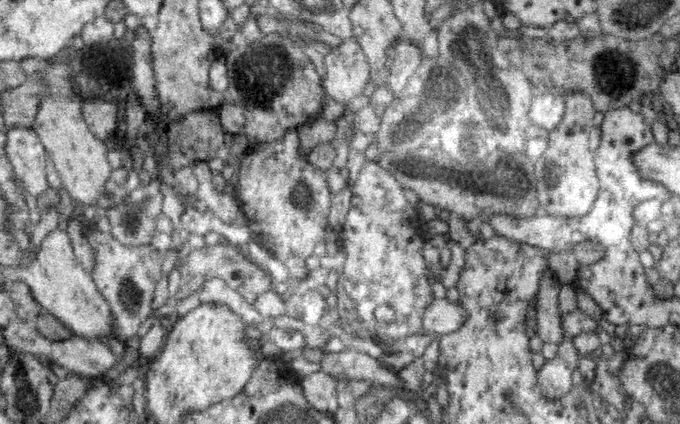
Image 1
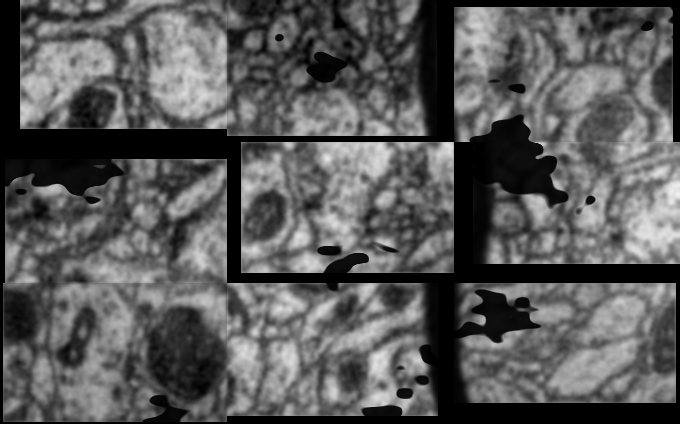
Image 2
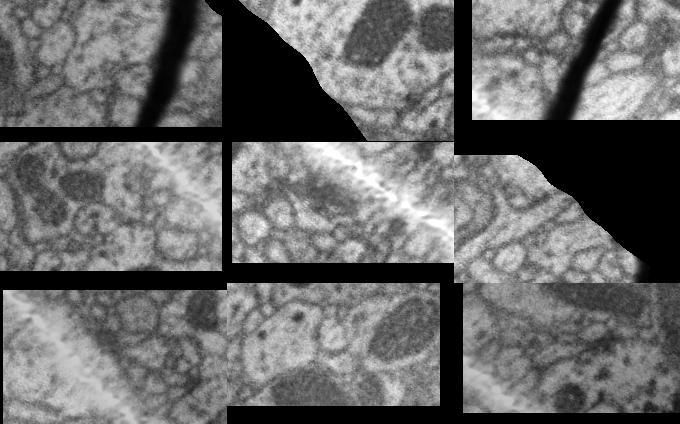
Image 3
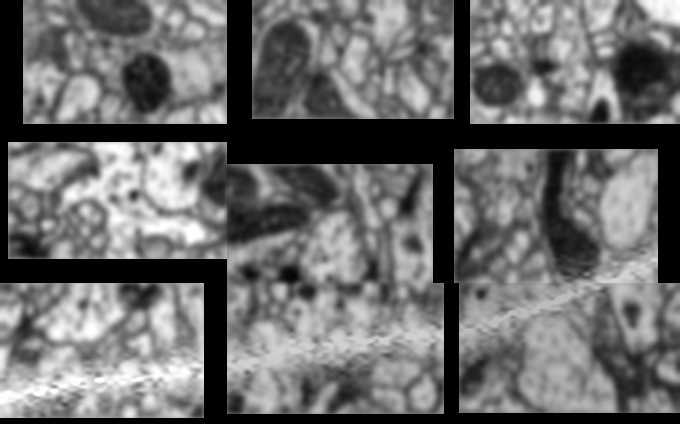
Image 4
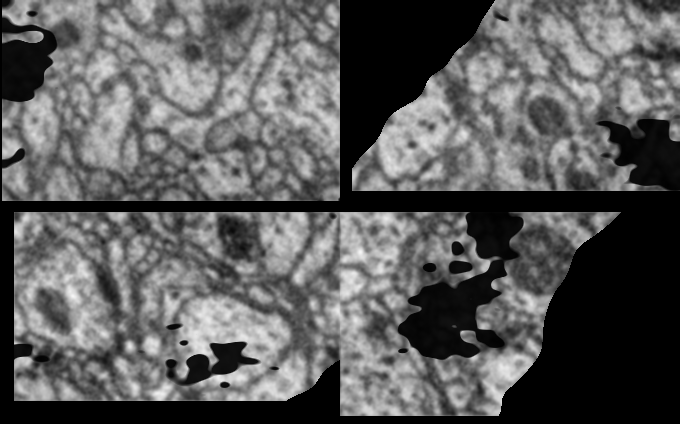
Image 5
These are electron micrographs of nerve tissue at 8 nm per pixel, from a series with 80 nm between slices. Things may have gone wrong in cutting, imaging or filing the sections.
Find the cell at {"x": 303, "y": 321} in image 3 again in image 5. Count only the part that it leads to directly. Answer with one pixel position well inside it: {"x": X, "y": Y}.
{"x": 188, "y": 76}

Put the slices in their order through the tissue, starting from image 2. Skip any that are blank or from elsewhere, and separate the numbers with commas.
2, 5, 1, 4, 3

